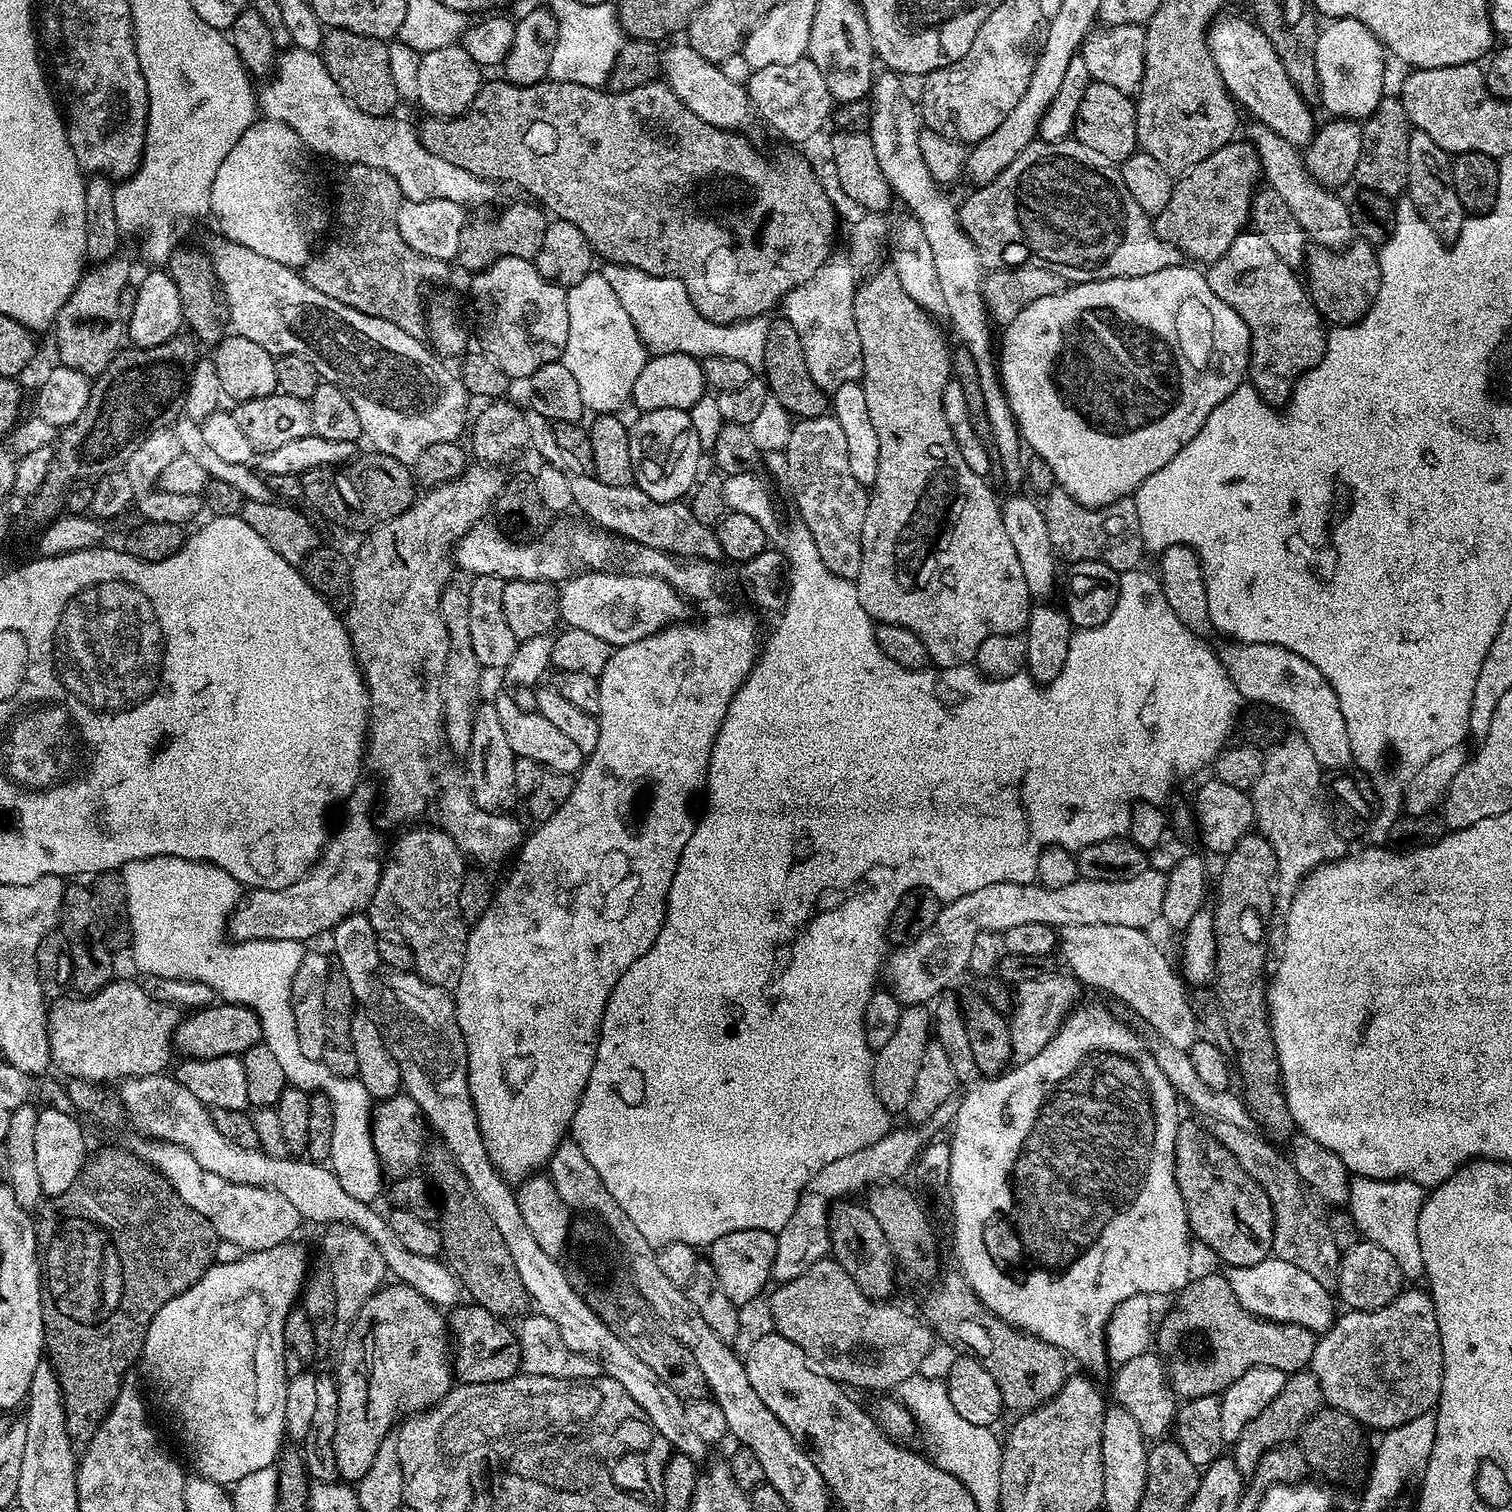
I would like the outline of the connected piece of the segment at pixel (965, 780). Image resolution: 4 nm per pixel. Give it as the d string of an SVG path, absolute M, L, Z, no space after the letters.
M803 526L795 527L778 529L777 540L776 536L774 540L775 547L783 552L786 561L786 603L779 613L779 615L781 614L780 625L777 626L776 633L765 644L763 641L756 665L752 667L752 672L744 679L726 710L726 718L718 730L718 738L714 742L710 754L706 781L708 805L705 806L704 813L695 821L690 834L690 842L686 842L686 846L678 858L678 866L674 870L674 878L670 882L668 891L664 924L660 927L660 933L654 946L650 946L650 950L646 954L638 957L625 970L610 994L604 1016L600 1020L600 1039L596 1042L596 1057L594 1066L590 1070L590 1082L586 1082L586 1090L582 1094L570 1129L571 1139L576 1140L578 1146L582 1146L582 1154L586 1154L590 1166L594 1166L594 1170L598 1170L598 1178L602 1178L602 1182L606 1182L606 1190L610 1190L610 1194L614 1194L614 1199L622 1205L622 1210L626 1210L626 1214L630 1214L630 1218L634 1218L634 1226L638 1226L642 1238L646 1238L646 1242L650 1242L654 1246L686 1242L692 1248L700 1250L703 1249L703 1244L704 1247L710 1246L715 1240L722 1238L722 1234L730 1234L734 1230L766 1230L778 1233L782 1230L782 1226L786 1226L786 1222L790 1222L790 1214L794 1214L794 1206L798 1206L798 1198L802 1194L806 1182L810 1182L810 1178L814 1178L814 1174L818 1174L818 1170L822 1170L822 1166L830 1166L830 1162L834 1162L834 1158L842 1158L842 1154L854 1154L856 1148L865 1148L878 1142L878 1138L882 1138L890 1131L890 1123L888 1124L890 1113L886 1110L886 1106L882 1106L882 1102L878 1102L878 1094L874 1094L872 1085L874 1049L869 1046L866 1038L864 1011L866 1002L870 1002L874 991L872 983L875 982L879 972L881 975L882 965L886 960L884 947L889 947L890 944L888 923L898 902L902 902L902 898L910 889L928 888L937 894L949 892L947 895L955 898L970 894L974 890L982 890L982 886L990 886L998 882L1030 884L1037 879L1039 856L1045 852L1045 849L1055 846L1079 850L1092 843L1127 837L1131 826L1132 808L1135 807L1137 801L1148 801L1159 805L1171 794L1172 783L1175 782L1176 775L1188 776L1191 772L1206 767L1207 764L1209 767L1224 751L1229 743L1228 735L1231 732L1233 735L1242 716L1242 711L1240 712L1241 696L1235 688L1234 682L1228 677L1227 670L1221 664L1217 649L1215 647L1212 649L1210 646L1212 644L1207 639L1196 636L1180 623L1163 594L1159 579L1153 573L1152 576L1150 573L1144 572L1145 570L1119 573L1120 589L1118 590L1118 602L1114 606L1114 614L1110 614L1110 618L1106 618L1106 622L1102 626L1073 631L1070 654L1066 654L1066 666L1062 666L1062 674L1058 674L1058 678L1054 678L1054 682L1041 686L1027 674L1011 676L1005 680L990 680L988 677L980 675L975 667L968 664L959 664L956 668L929 666L918 672L911 672L908 668L898 666L898 662L894 662L894 658L886 658L886 654L882 654L882 646L878 646L876 641L876 624L872 616L866 614L866 610L862 610L862 602L858 602L858 590L855 583L849 577L831 572L822 562L822 554L818 554L818 546L808 529Z

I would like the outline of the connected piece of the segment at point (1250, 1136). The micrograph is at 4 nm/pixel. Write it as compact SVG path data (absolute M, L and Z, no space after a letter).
M1213 1119L1210 1131L1226 1150L1238 1158L1242 1170L1261 1184L1270 1198L1270 1206L1274 1214L1274 1238L1272 1239L1272 1256L1282 1262L1290 1262L1298 1266L1298 1270L1306 1270L1306 1274L1329 1290L1335 1289L1338 1282L1338 1270L1342 1251L1334 1246L1330 1230L1325 1224L1325 1217L1320 1214L1321 1201L1302 1182L1302 1178L1294 1170L1291 1159L1284 1156L1259 1131L1252 1128L1234 1126L1231 1122Z

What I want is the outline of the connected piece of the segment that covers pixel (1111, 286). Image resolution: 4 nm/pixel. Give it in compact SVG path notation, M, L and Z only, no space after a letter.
M1179 263L1166 270L1154 270L1154 274L1073 283L1065 287L1063 292L1030 302L1030 306L1026 306L1026 310L1022 310L1022 314L1018 314L1018 318L1003 329L1004 341L998 344L998 375L1020 428L1020 435L1025 445L1043 458L1050 470L1054 470L1057 485L1068 491L1082 506L1102 509L1115 504L1117 500L1131 497L1142 482L1150 478L1150 474L1170 463L1183 450L1190 437L1203 426L1206 418L1210 418L1212 411L1226 402L1238 385L1245 383L1248 357L1252 350L1246 322L1242 322L1242 318L1238 318L1238 314L1234 314L1234 310L1230 310L1230 306L1226 306L1226 302L1222 302L1214 290L1210 290L1207 275L1199 267L1184 267L1183 263Z

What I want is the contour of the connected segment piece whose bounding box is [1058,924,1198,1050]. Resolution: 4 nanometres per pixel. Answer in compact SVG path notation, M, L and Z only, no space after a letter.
M1130 926L1065 927L1058 936L1058 952L1068 963L1067 971L1081 985L1089 984L1128 1004L1129 1010L1137 1012L1159 1039L1178 1046L1178 1050L1188 1050L1198 1038L1198 1016L1196 1020L1196 1012L1188 1001L1189 989L1173 961L1171 964L1164 957L1163 950L1148 935L1145 929Z

